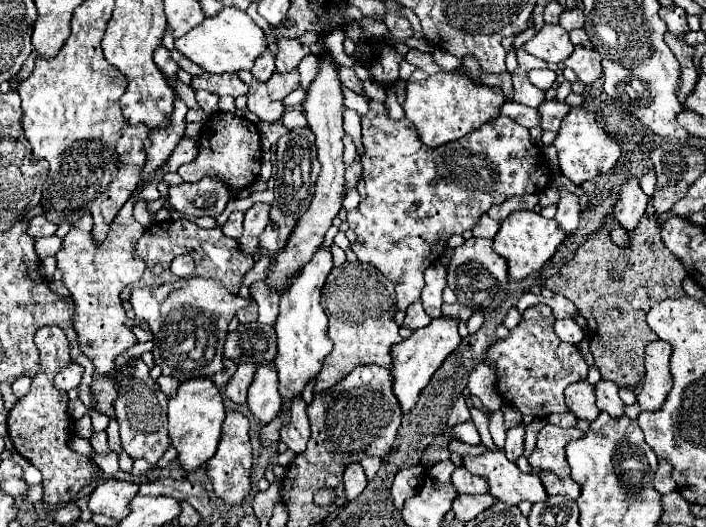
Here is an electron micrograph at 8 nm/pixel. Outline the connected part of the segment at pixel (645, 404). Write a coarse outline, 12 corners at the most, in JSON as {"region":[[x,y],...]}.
{"region":[[671,343],[645,347],[645,377],[637,393],[643,411],[657,411],[669,389]]}

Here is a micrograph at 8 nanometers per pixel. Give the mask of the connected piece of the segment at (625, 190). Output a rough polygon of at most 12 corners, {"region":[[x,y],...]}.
{"region":[[639,179],[621,185],[617,221],[631,231],[645,213],[647,195]]}

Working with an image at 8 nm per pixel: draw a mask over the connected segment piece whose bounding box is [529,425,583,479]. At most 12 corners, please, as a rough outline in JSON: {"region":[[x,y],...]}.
{"region":[[545,425],[529,455],[535,469],[569,477],[565,445],[583,431]]}

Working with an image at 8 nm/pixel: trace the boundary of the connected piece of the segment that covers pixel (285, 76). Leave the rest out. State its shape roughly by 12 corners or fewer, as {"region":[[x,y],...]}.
{"region":[[273,71],[267,81],[271,99],[281,101],[299,89],[299,71]]}

